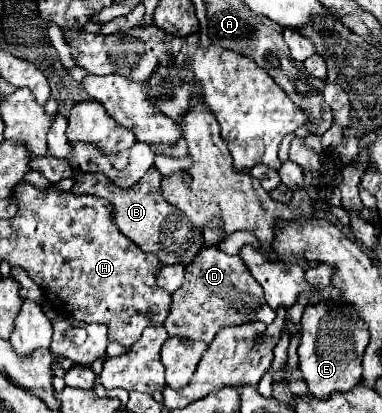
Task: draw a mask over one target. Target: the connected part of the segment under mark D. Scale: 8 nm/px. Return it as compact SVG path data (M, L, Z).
M206 247L186 267L184 285L172 293L172 309L164 327L168 335L180 335L186 339L200 339L210 343L222 327L244 323L272 323L274 311L264 303L264 291L252 279L248 267L238 255L226 255L218 247Z

